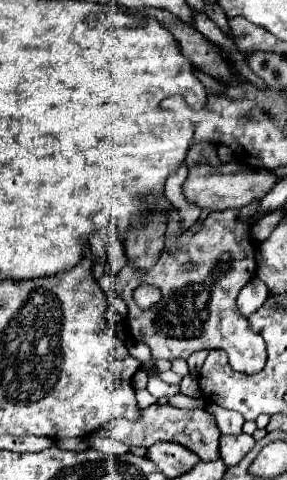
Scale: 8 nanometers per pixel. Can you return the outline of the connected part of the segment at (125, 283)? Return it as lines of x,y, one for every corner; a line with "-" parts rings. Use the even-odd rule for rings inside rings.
259,201
235,209
235,213
209,213
201,231
197,231
187,245
179,247
175,253
163,251
151,269
143,271
127,263
119,271
119,281
115,277
115,289
129,307
129,333
135,341
145,343
155,359
187,359
191,353
201,349
223,349
235,371
253,375
263,369
267,361
265,341
239,313
237,295
255,277
255,243
249,239
249,229
265,213
271,211
261,211
-
191,245
195,245
195,255
189,253
-
187,263
193,263
195,269
185,269
-
139,283
159,287
161,301
149,309
141,309
131,297

